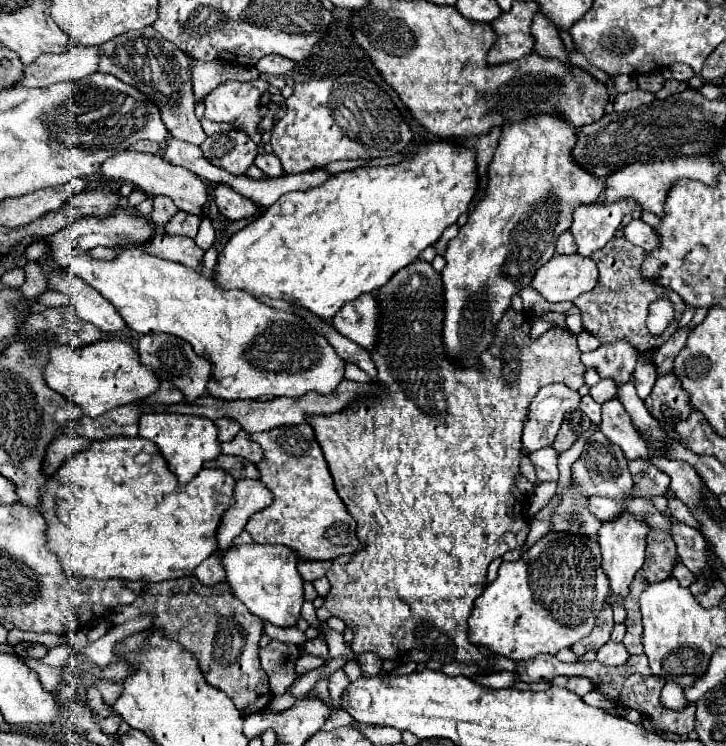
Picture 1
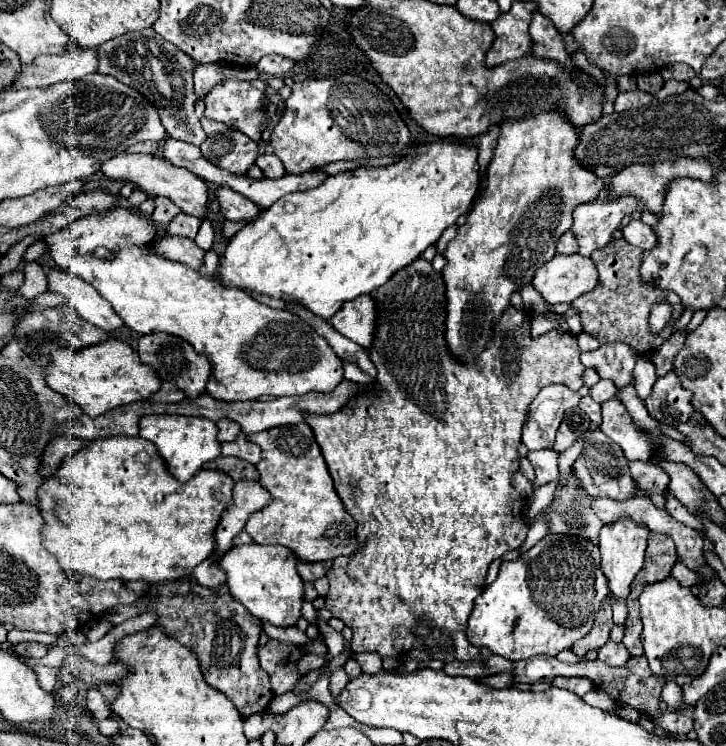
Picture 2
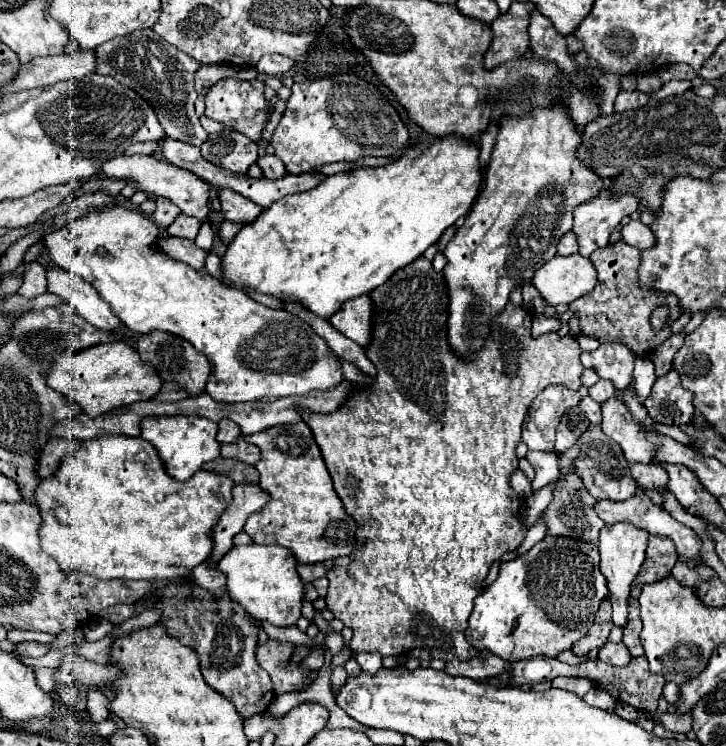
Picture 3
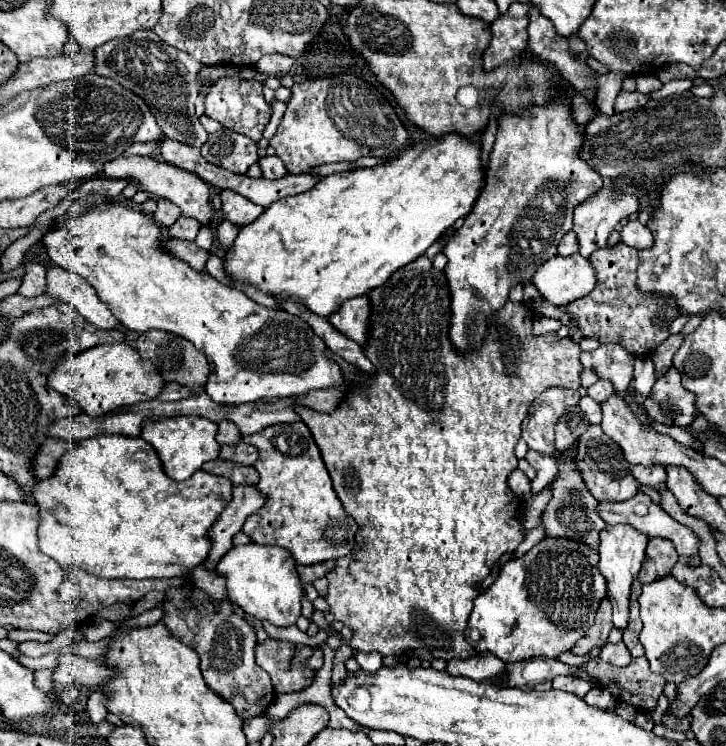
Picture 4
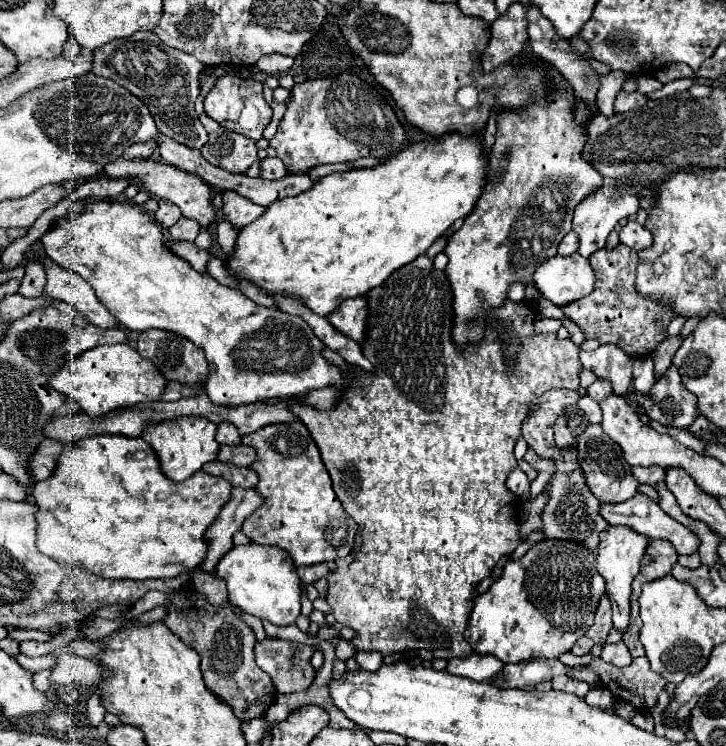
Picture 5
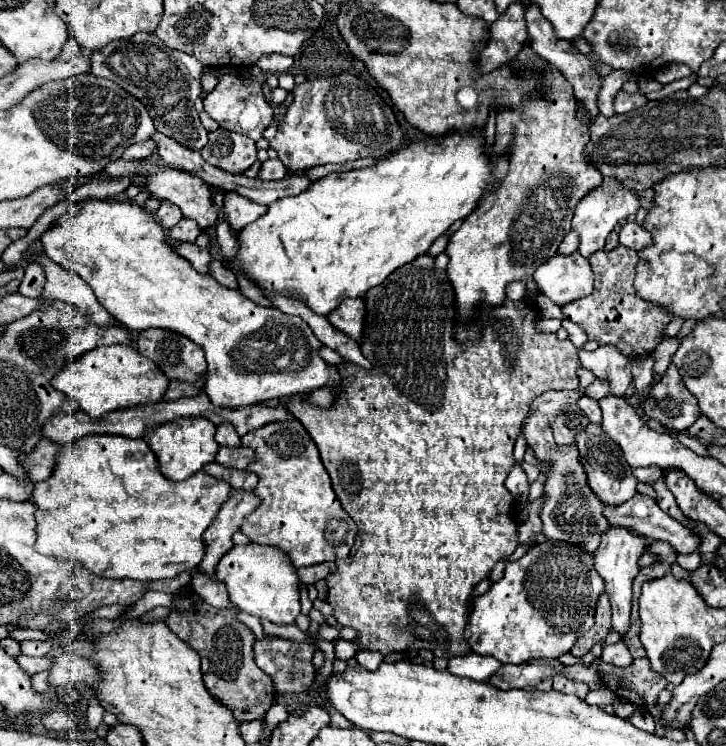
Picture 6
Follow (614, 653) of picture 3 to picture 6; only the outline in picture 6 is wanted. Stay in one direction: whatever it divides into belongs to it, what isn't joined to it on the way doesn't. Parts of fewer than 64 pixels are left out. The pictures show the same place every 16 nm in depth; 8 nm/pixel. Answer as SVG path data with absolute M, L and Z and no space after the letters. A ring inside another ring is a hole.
M618 642L618 644L610 644L610 646L604 646L602 650L602 660L608 662L608 664L614 664L614 666L620 666L620 668L626 668L632 664L632 654L628 652L628 648Z

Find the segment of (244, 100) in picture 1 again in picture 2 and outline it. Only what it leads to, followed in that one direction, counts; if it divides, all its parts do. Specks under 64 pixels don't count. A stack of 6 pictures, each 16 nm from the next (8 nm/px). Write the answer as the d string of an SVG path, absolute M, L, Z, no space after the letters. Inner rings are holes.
M226 80L224 84L218 84L216 88L212 88L212 92L208 92L208 96L204 98L206 118L222 122L234 130L240 130L246 136L250 136L254 142L258 142L260 134L262 134L262 124L266 120L264 90L266 90L266 82L262 82L262 80L250 80L250 82ZM228 122L232 122L232 124L228 124Z

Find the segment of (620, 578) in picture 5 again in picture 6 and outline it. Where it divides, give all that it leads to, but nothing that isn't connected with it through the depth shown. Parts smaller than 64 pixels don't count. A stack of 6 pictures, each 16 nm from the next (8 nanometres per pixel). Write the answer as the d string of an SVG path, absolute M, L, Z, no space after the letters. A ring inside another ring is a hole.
M614 526L608 532L602 534L602 542L594 554L594 568L600 572L600 578L604 580L604 590L612 604L612 630L616 630L620 636L624 636L630 628L630 608L632 608L632 580L638 574L638 558L642 556L646 546L644 536L634 536L628 532L628 528Z

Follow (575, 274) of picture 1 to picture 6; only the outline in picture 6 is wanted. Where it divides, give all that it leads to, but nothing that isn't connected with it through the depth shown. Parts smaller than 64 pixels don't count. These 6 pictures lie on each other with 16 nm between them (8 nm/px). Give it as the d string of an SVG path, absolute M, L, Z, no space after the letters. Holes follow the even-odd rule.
M580 252L574 254L556 254L546 264L540 264L534 272L534 280L540 286L540 292L546 294L556 304L566 304L588 296L594 290L594 274Z

